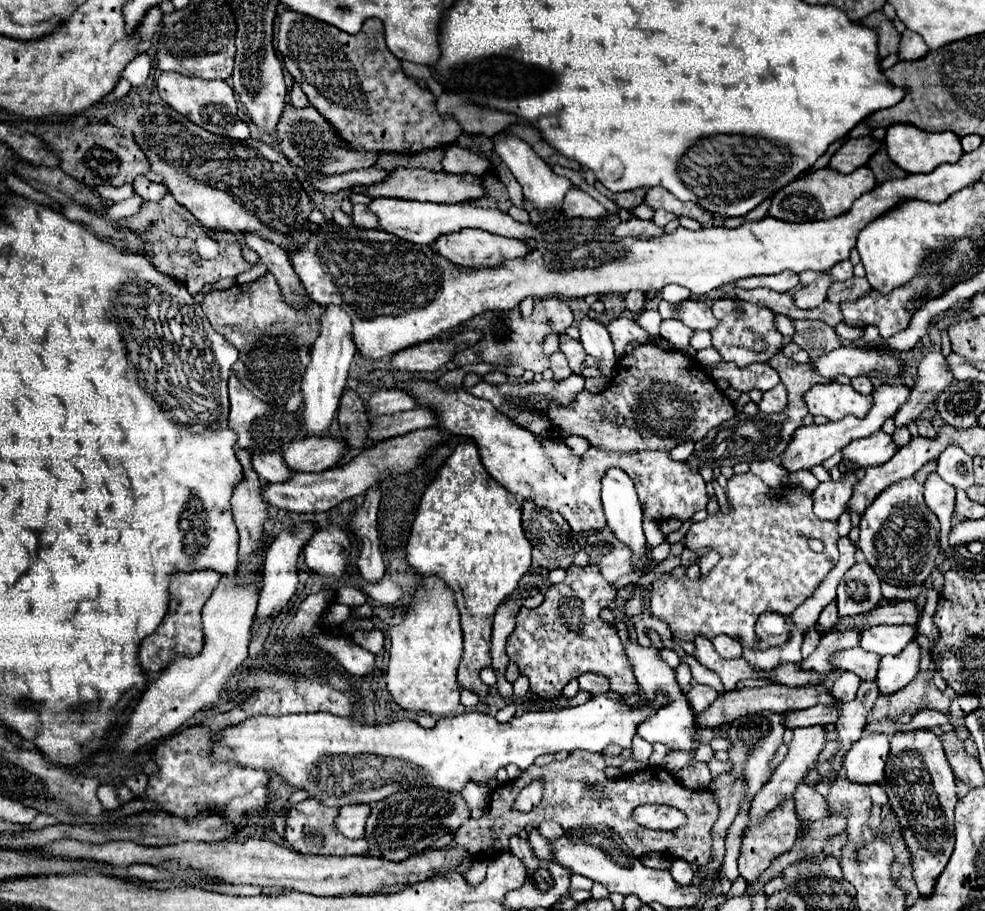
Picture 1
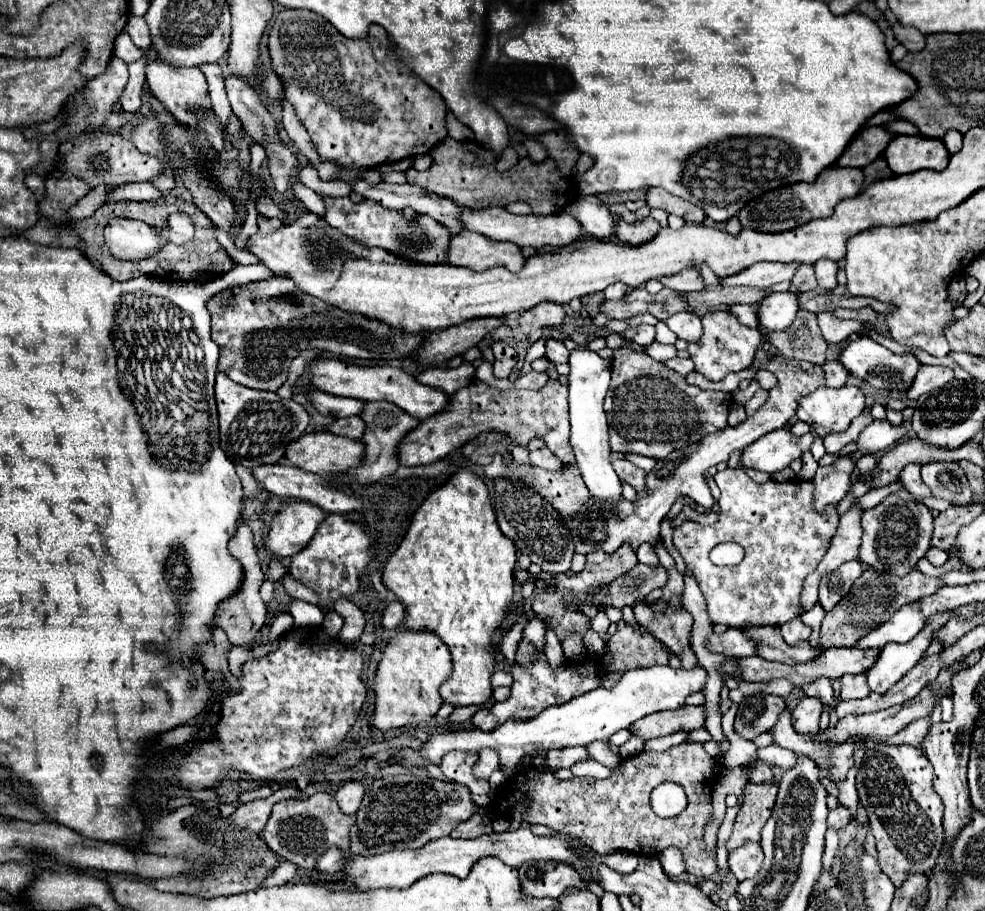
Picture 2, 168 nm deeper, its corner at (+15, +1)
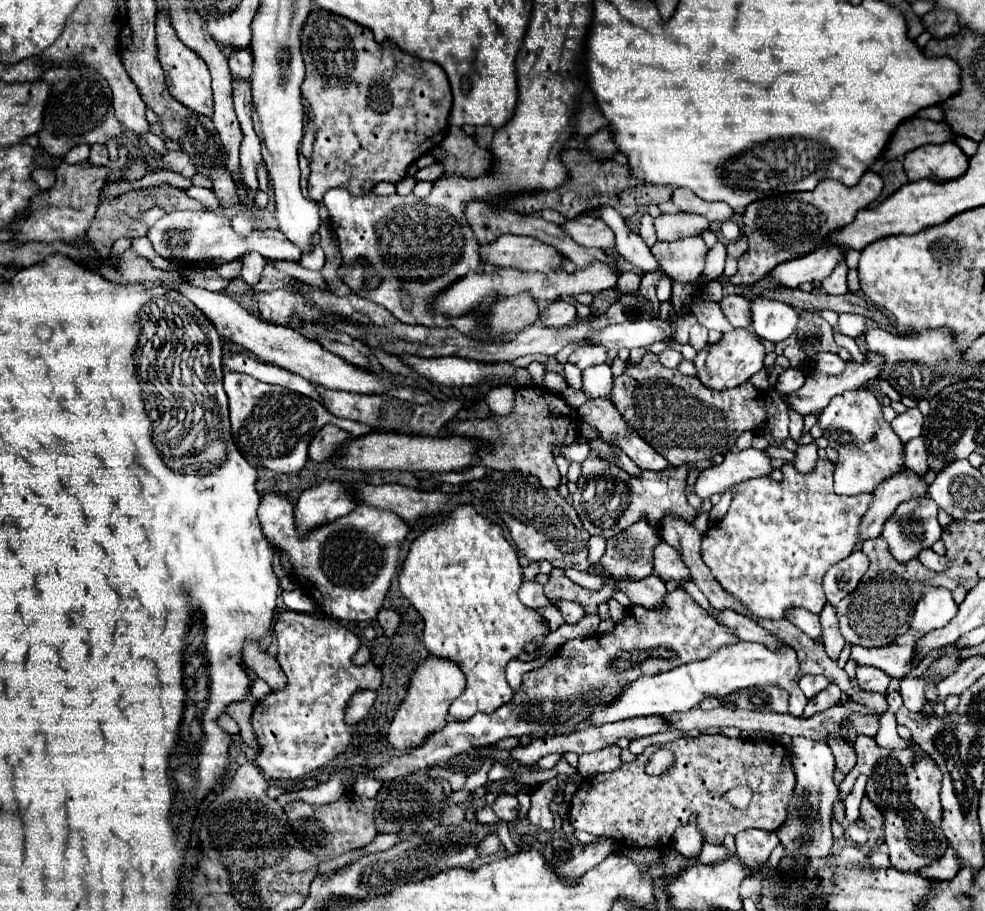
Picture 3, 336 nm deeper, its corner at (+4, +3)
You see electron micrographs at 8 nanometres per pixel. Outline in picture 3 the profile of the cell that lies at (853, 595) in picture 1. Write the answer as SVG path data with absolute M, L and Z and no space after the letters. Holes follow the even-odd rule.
M853 551L847 559L833 565L823 579L827 601L835 607L843 597L847 597L851 591L855 591L855 587L859 585L861 577L867 571L867 567L869 567L869 561L863 551Z

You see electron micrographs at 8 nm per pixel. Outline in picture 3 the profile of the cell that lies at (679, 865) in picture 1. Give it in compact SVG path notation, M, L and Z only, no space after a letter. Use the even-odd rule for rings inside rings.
M691 819L691 825L685 825L683 829L677 829L675 831L675 837L673 837L673 845L679 853L683 853L685 857L697 857L701 853L701 847L703 847L703 837L701 833L695 829L693 825L695 821Z

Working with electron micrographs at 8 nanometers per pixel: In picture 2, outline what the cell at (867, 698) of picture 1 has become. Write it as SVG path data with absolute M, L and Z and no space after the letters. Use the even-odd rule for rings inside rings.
M864 673L844 675L842 677L842 691L840 691L842 701L852 699L852 697L866 697L868 693L870 693L870 687L868 687L868 683L864 679Z

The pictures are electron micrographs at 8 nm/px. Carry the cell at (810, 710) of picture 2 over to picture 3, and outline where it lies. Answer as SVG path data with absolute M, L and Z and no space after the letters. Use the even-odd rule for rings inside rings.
M831 683L831 685L827 687L827 691L817 693L815 697L811 697L811 699L809 699L809 703L807 703L807 707L805 707L803 717L811 717L811 715L815 715L815 713L821 713L821 711L825 711L825 709L829 709L829 707L837 705L837 703L839 703L839 699L841 699L841 691L839 691L839 687L837 687L837 685L833 685L833 683Z

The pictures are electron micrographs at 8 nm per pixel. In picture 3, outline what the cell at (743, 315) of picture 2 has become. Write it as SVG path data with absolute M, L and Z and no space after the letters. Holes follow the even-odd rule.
M727 295L721 299L721 309L733 327L751 325L751 299L743 295Z

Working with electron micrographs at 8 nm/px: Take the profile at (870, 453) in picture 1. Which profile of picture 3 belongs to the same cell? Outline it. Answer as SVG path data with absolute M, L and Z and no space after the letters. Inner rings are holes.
M907 409L905 413L897 415L893 421L891 421L891 427L893 431L897 433L897 437L907 443L915 437L921 435L921 427L923 427L923 415L919 409Z

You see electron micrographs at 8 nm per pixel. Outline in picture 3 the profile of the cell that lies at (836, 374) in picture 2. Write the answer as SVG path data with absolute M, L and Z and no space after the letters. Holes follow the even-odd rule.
M819 353L819 357L813 357L811 363L813 363L819 371L823 371L823 373L827 373L827 375L839 375L839 373L843 373L845 367L847 367L847 361L843 361L843 359L841 359L839 355L835 355L835 353Z

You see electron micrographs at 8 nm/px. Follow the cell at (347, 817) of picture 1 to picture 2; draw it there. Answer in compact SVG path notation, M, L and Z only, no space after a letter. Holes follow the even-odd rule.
M360 779L344 781L336 793L336 801L346 815L354 815L358 811L362 797L364 797L364 783Z

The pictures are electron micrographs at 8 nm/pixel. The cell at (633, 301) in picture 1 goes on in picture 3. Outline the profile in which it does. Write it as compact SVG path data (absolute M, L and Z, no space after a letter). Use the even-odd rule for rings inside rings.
M629 271L629 273L623 273L623 277L619 277L617 287L619 287L619 293L629 295L629 293L635 293L639 289L639 285L641 285L641 275Z

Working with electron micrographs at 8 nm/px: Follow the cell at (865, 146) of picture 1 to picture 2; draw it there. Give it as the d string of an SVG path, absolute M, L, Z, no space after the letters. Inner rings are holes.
M866 127L858 133L858 137L848 145L844 155L838 159L838 167L866 167L870 165L876 157L880 157L890 139L896 137L892 131L886 127Z

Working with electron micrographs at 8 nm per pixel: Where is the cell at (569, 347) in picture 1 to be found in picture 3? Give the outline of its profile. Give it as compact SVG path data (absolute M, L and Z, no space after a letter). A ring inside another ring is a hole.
M601 345L595 347L577 347L571 355L569 355L569 363L577 365L579 369L587 369L591 365L603 363L607 359L607 349Z

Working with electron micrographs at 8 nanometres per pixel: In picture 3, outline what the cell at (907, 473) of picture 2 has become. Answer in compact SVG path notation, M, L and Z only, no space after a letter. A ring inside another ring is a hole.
M917 437L915 441L909 441L905 445L905 467L911 469L917 475L925 475L927 473L927 449L921 437Z

